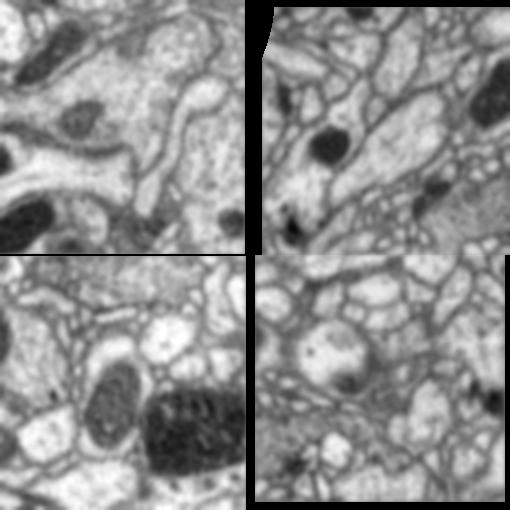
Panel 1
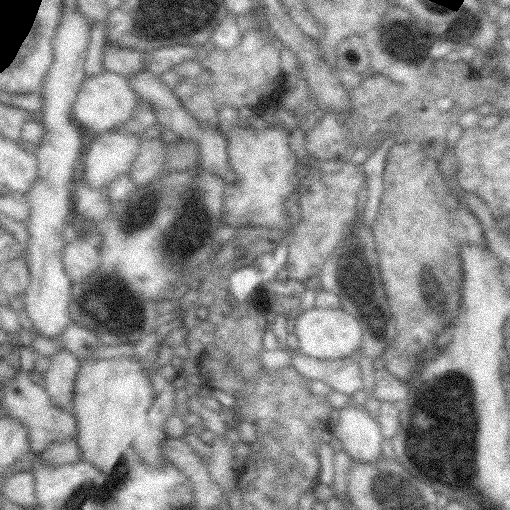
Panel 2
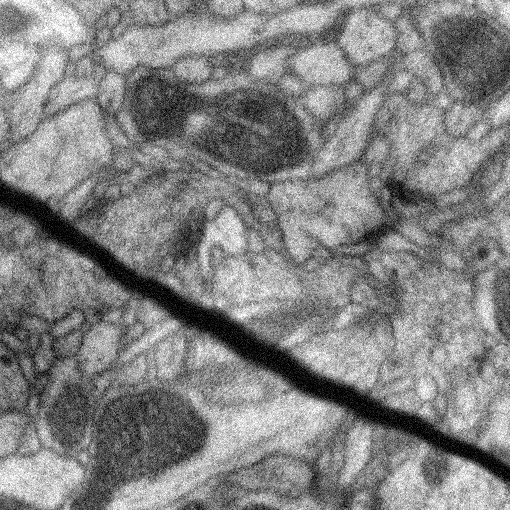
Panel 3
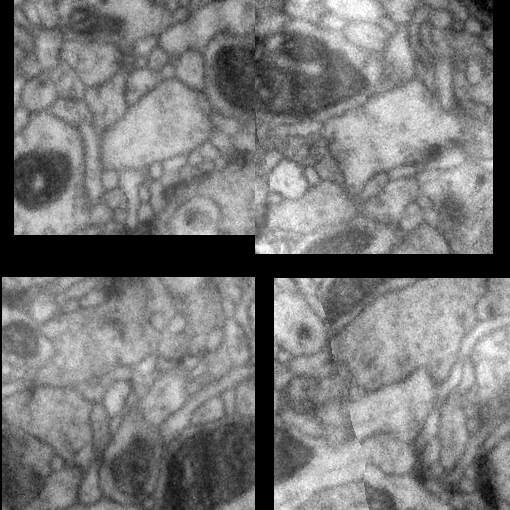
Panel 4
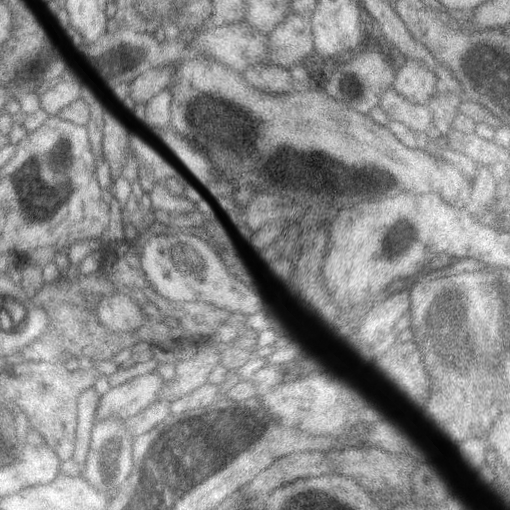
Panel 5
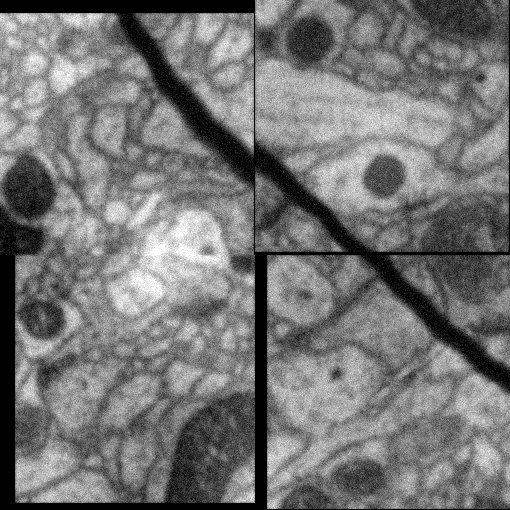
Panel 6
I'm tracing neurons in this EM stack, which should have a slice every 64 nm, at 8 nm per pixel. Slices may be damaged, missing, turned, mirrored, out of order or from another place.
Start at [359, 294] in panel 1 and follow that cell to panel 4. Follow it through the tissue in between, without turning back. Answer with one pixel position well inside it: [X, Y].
[344, 0]

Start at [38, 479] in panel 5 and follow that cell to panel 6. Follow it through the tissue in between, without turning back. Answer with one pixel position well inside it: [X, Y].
[57, 458]

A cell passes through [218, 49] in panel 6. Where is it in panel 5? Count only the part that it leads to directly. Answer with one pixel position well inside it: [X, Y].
[293, 41]

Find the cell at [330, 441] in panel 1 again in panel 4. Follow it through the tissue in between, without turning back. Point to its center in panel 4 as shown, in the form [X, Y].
[287, 178]

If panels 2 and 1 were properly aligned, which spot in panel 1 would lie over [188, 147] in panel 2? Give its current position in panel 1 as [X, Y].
[418, 341]

